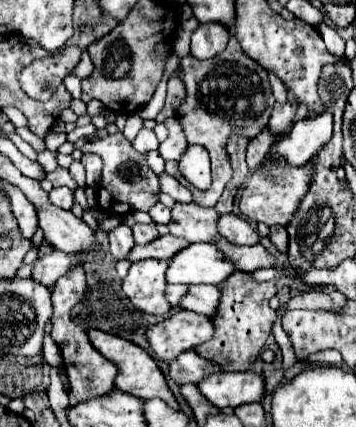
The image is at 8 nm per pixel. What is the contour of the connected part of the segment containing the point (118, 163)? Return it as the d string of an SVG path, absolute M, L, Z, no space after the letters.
M120 131L114 135L104 135L96 141L86 143L82 151L96 153L104 161L104 173L98 183L98 207L104 213L124 215L130 211L148 211L152 205L158 203L158 197L160 197L158 175L148 167L146 155L138 153L132 147L132 143L128 143L124 139L124 135Z

